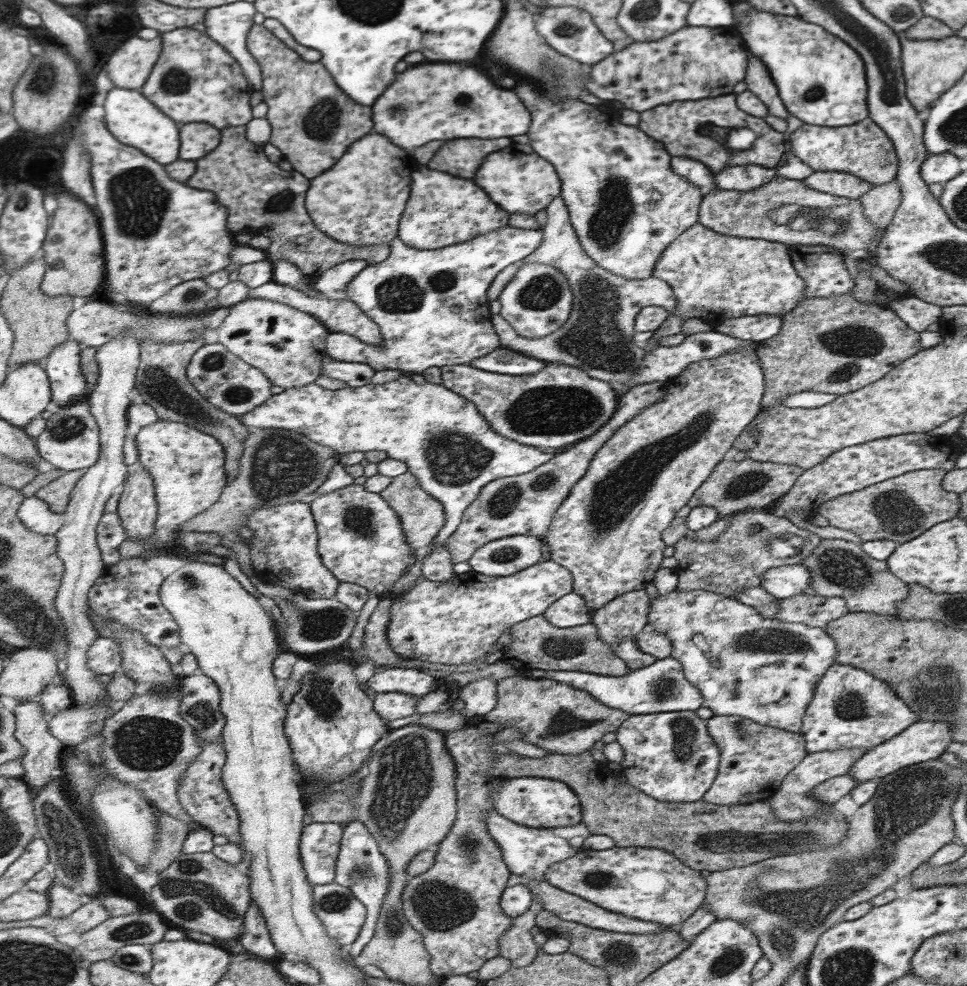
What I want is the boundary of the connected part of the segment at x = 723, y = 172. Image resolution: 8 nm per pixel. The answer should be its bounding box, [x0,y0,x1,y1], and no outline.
[711,164,775,192]

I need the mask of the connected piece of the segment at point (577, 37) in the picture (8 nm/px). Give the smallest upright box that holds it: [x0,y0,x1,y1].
[536,6,613,65]

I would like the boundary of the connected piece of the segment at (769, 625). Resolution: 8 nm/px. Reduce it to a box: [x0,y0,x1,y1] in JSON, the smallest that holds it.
[647,589,836,732]

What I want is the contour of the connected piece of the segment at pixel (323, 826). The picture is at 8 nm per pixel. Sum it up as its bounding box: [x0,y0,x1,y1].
[300,821,343,885]

